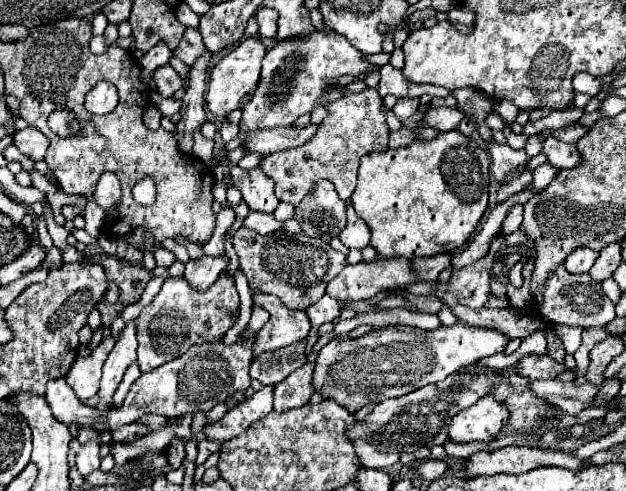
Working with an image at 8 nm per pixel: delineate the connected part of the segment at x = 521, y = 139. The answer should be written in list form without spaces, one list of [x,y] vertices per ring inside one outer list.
[[[509,127],[503,129],[507,143],[514,149],[523,149],[527,143],[528,136],[525,134],[514,134]]]

